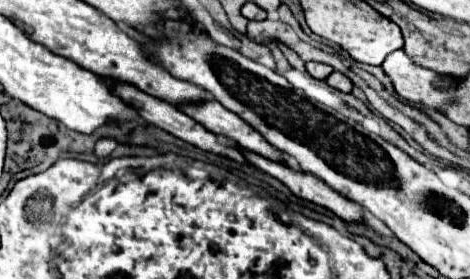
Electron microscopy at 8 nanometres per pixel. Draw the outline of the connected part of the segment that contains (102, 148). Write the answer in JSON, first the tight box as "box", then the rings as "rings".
{"box":[93,139,117,159],"rings":[[[99,139],[99,141],[95,143],[93,153],[95,153],[99,159],[105,159],[105,157],[109,157],[109,155],[113,153],[115,147],[117,147],[117,143],[115,143],[113,139]]]}

